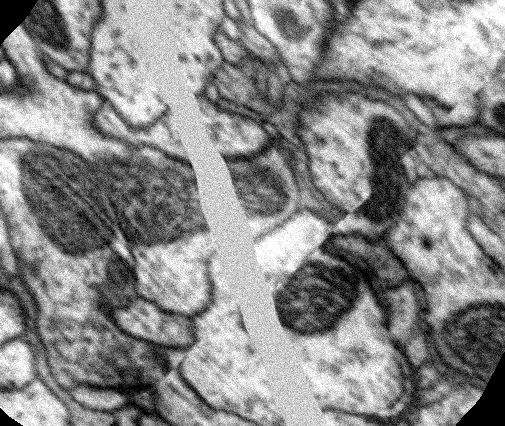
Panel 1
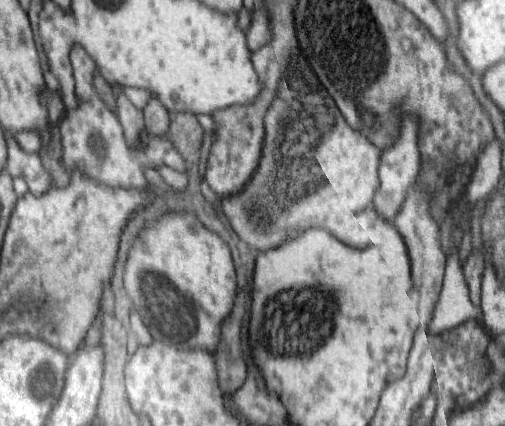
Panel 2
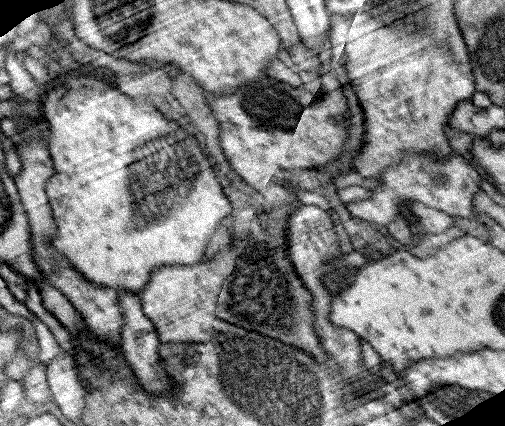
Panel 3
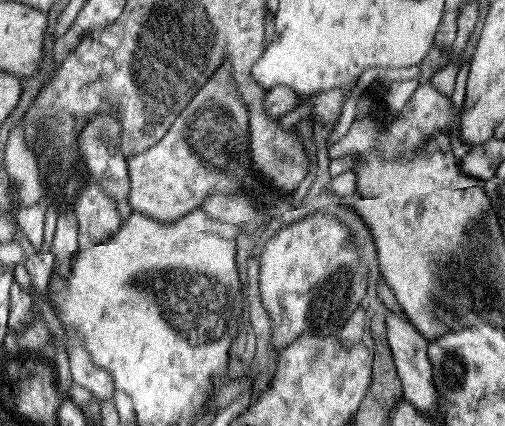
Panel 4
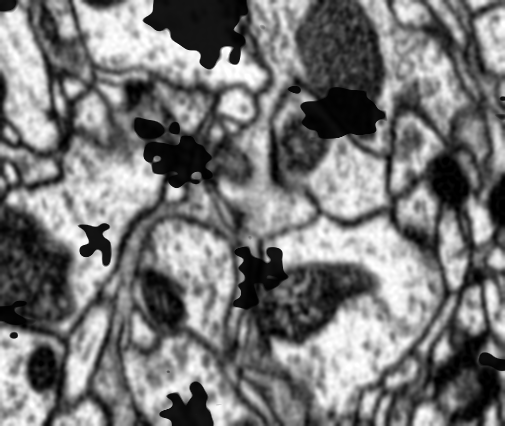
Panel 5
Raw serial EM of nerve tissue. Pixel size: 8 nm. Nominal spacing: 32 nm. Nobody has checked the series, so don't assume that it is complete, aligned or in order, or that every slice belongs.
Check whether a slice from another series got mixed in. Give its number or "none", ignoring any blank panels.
none

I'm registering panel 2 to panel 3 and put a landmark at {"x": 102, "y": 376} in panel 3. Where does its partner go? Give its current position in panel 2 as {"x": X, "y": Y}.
{"x": 450, "y": 154}

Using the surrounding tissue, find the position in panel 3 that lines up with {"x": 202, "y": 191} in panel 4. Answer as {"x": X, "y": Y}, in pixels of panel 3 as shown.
{"x": 206, "y": 276}

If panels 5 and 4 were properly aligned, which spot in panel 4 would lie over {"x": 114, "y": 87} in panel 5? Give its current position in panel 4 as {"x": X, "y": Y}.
{"x": 402, "y": 84}

